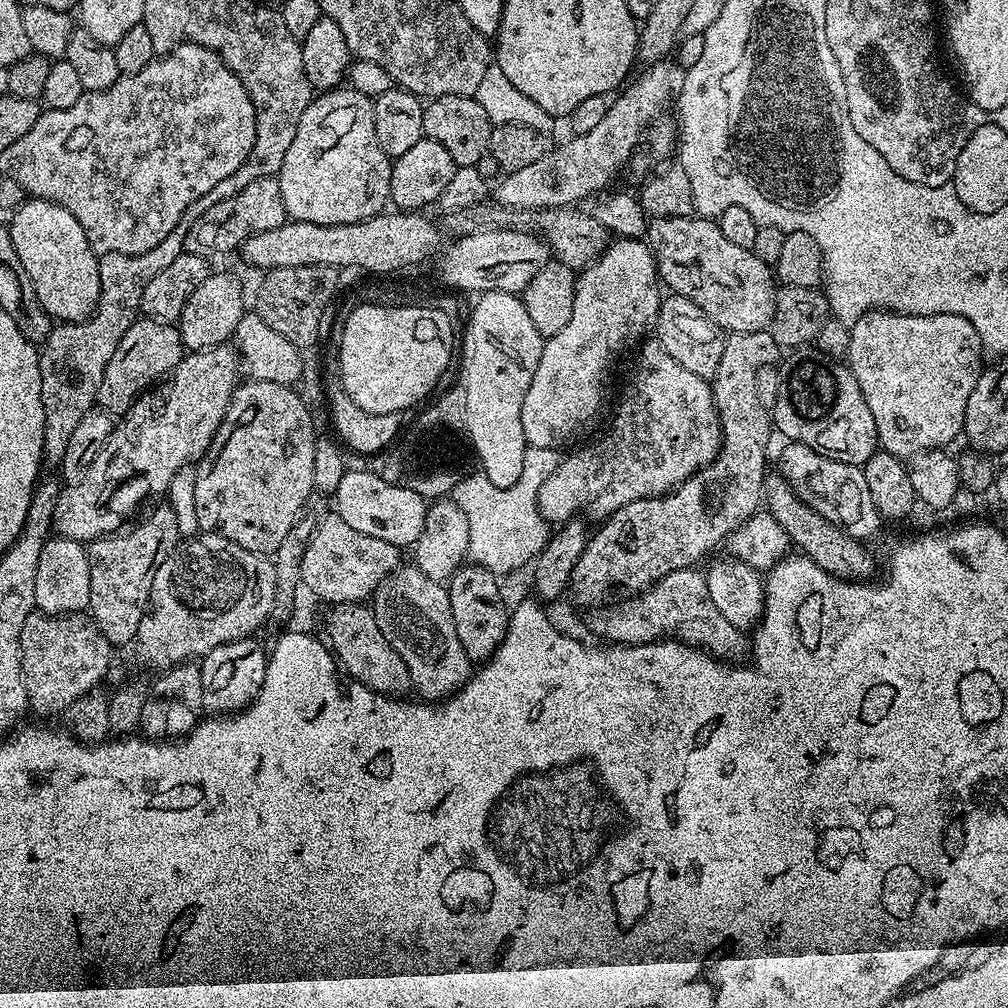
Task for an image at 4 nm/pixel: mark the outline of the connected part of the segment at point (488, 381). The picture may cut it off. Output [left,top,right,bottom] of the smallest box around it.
[458,292,545,488]

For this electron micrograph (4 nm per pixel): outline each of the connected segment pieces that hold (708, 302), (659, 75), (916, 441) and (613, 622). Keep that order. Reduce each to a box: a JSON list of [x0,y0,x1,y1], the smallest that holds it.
[[646,216,778,333],[495,62,673,209],[846,310,982,458],[587,567,750,662]]

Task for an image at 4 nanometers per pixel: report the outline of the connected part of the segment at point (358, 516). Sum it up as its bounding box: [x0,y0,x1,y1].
[334,470,428,546]

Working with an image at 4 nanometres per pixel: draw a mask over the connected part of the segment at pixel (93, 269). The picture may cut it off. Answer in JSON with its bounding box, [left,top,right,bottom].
[7,198,100,324]

